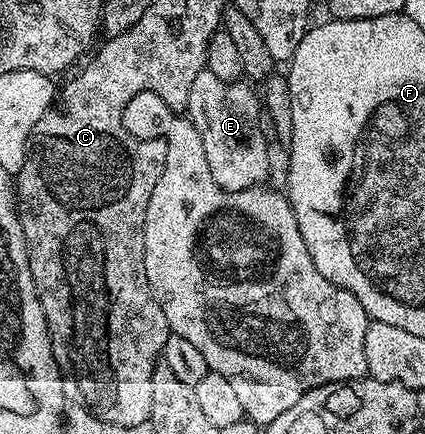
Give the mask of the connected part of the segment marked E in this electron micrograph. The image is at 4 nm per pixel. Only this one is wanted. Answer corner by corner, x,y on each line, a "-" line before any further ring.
206,68
193,80
189,88
189,100
185,111
186,117
201,132
201,144
205,144
205,160
209,160
209,172
213,172
213,180
226,190
248,190
254,186
264,185
268,180
267,173
271,170
271,158
267,155
267,138
263,135
263,126
259,123
261,102
255,99
255,94
242,81
226,82
217,80
213,72

